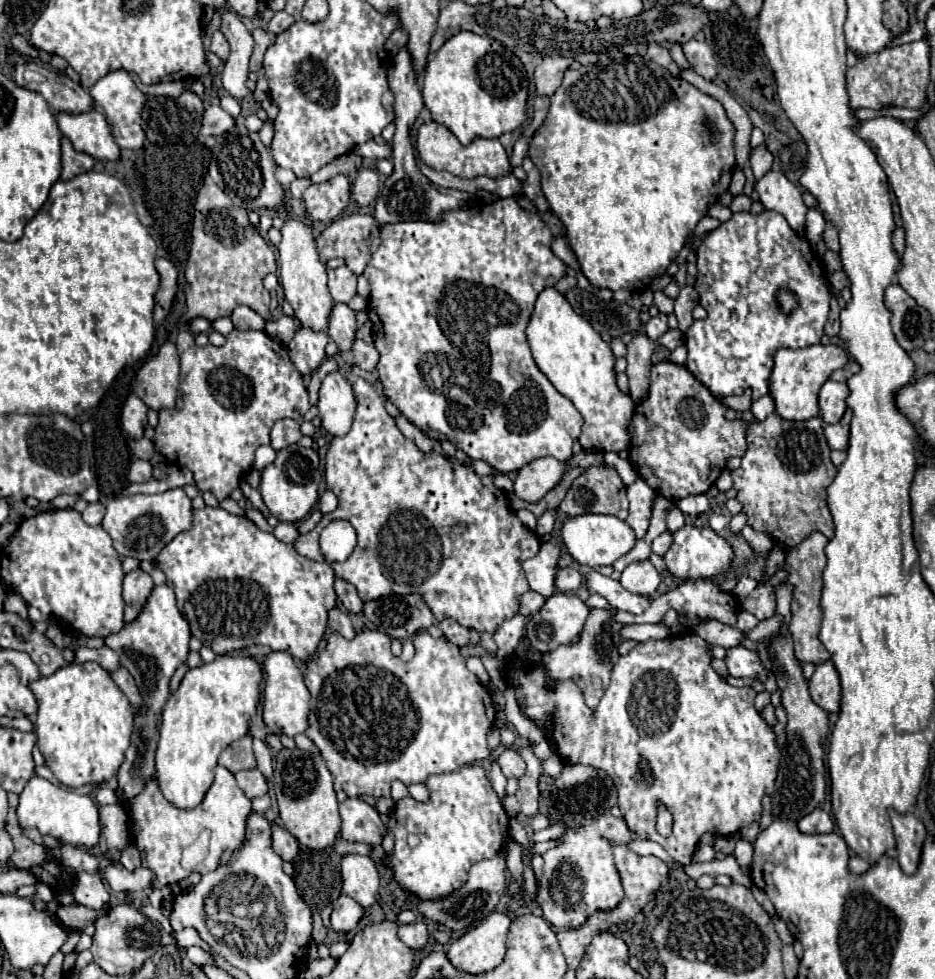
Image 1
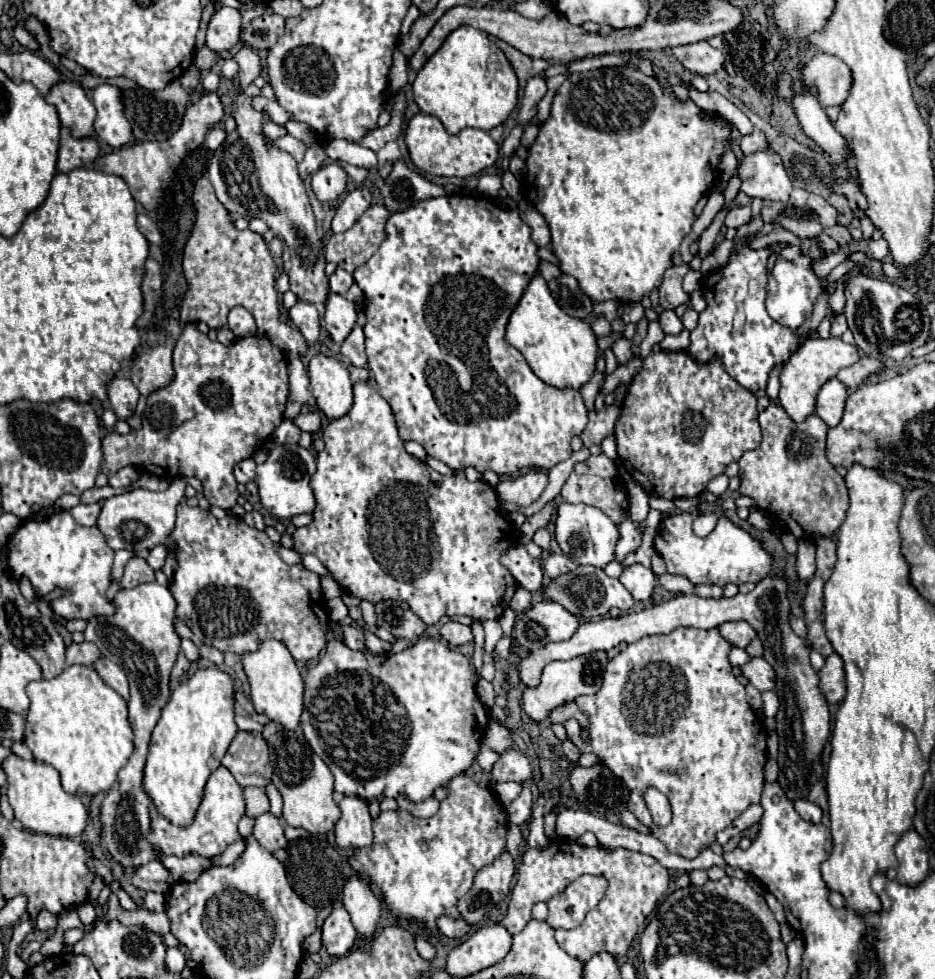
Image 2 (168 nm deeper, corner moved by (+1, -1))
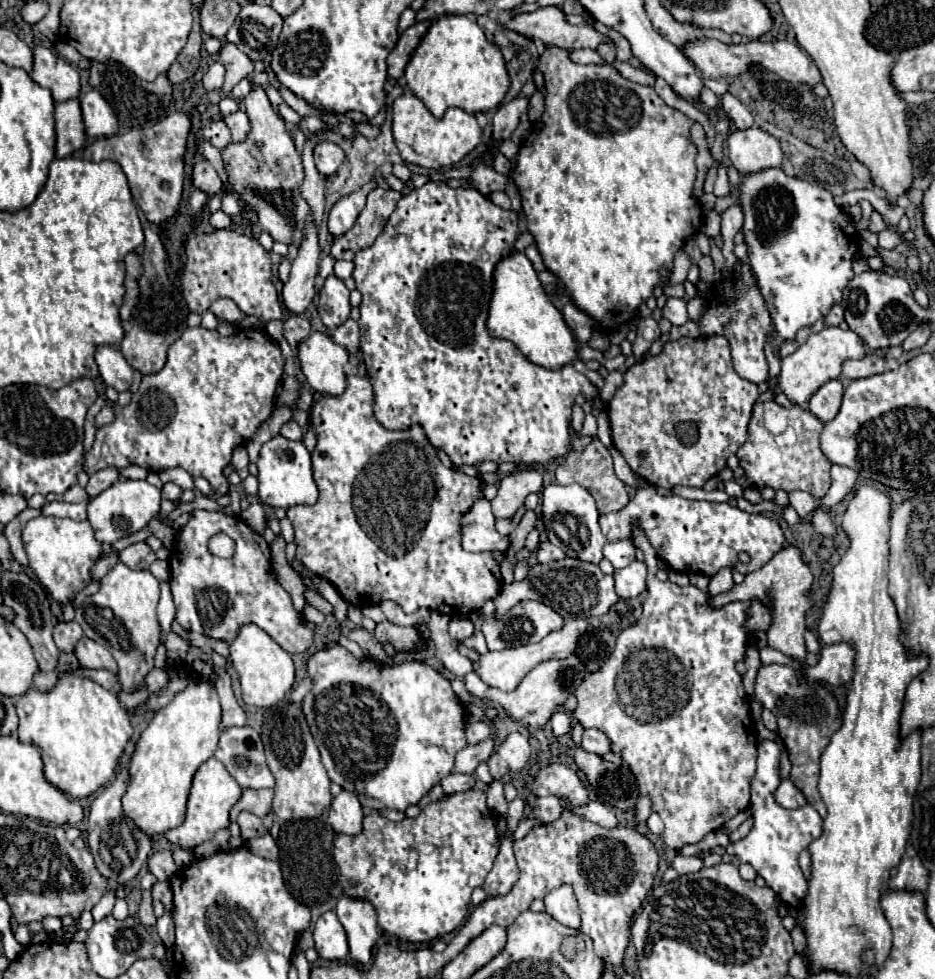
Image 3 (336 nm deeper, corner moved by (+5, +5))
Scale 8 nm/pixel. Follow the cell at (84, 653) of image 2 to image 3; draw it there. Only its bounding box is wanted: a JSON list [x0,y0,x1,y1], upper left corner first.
[55,622,83,652]

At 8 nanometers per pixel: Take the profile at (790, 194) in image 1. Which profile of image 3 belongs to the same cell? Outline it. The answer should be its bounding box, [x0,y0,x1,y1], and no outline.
[729,128,783,174]

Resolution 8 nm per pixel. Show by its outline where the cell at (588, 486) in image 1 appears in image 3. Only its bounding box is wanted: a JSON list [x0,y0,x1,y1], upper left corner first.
[555,438,629,514]

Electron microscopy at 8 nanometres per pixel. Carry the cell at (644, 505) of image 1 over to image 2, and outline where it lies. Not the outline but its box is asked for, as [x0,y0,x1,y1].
[615,520,641,564]

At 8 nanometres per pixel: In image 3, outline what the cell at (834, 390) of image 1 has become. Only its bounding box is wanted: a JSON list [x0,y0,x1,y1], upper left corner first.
[809,380,843,422]

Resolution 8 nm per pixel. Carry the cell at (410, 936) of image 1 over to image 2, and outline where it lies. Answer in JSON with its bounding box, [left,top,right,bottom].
[415,934,435,960]

